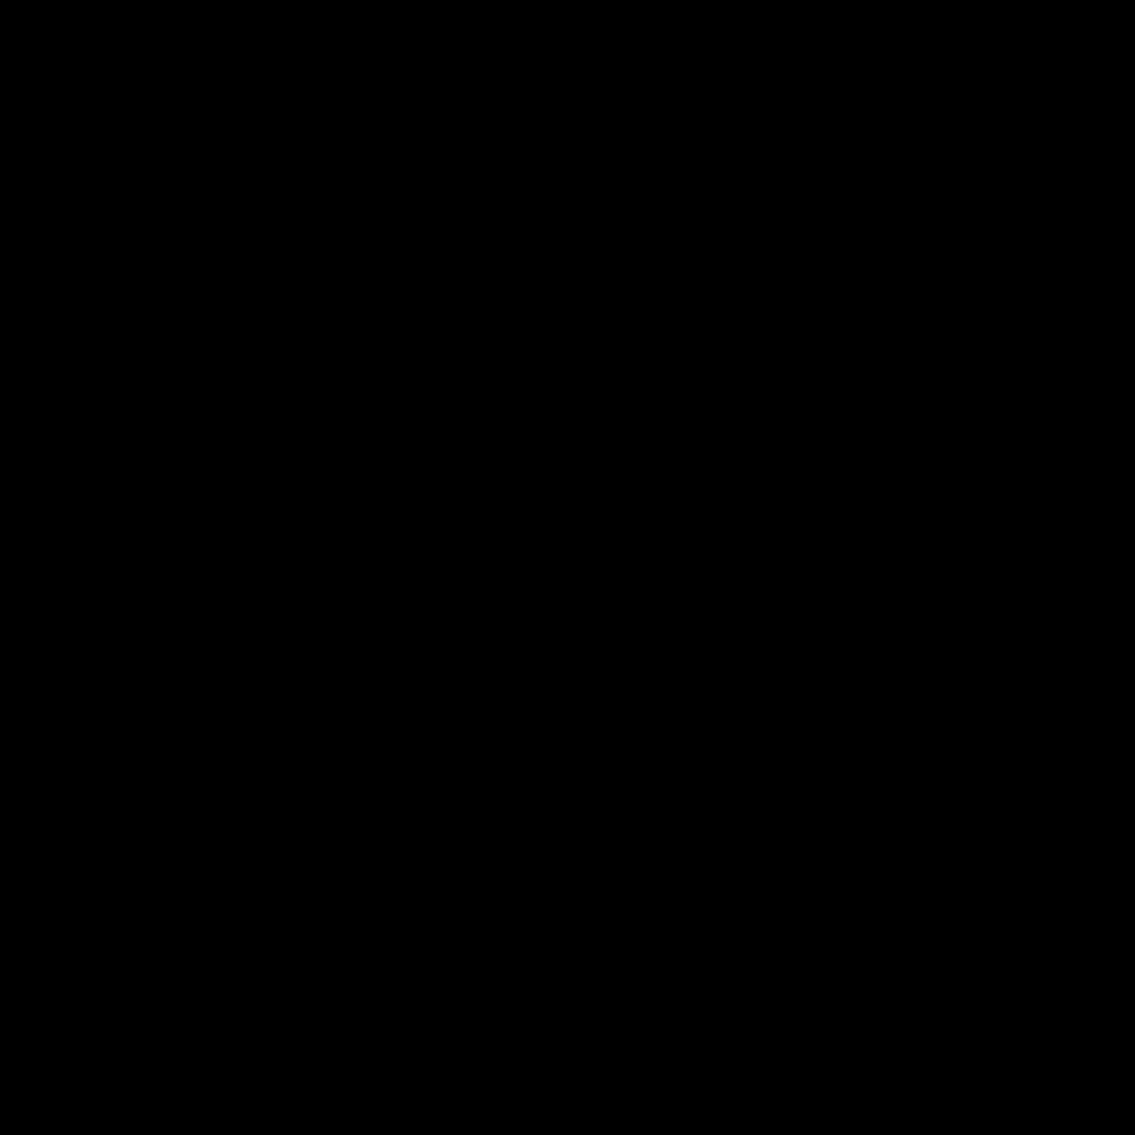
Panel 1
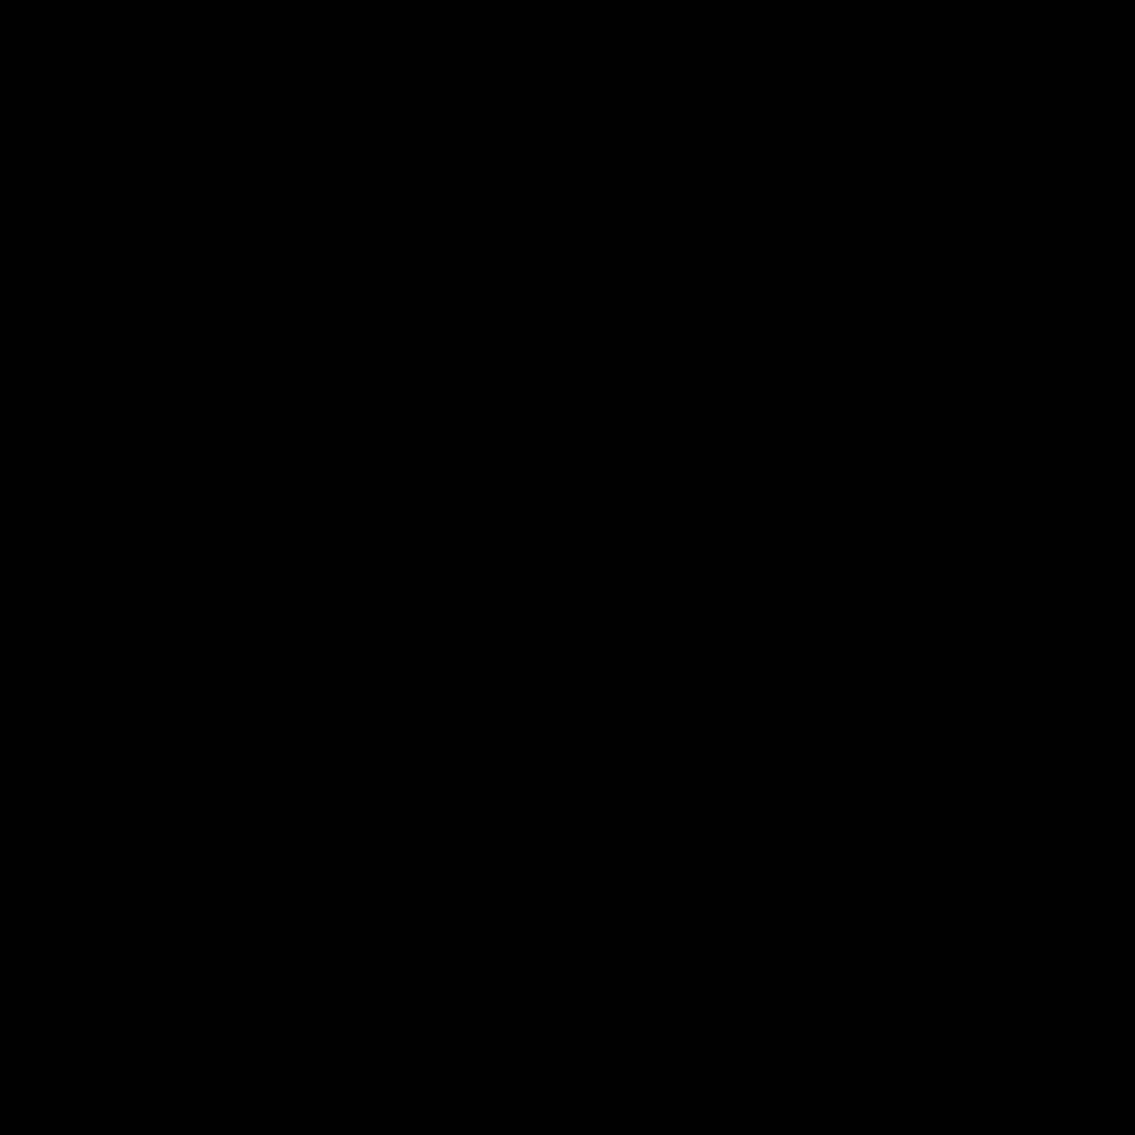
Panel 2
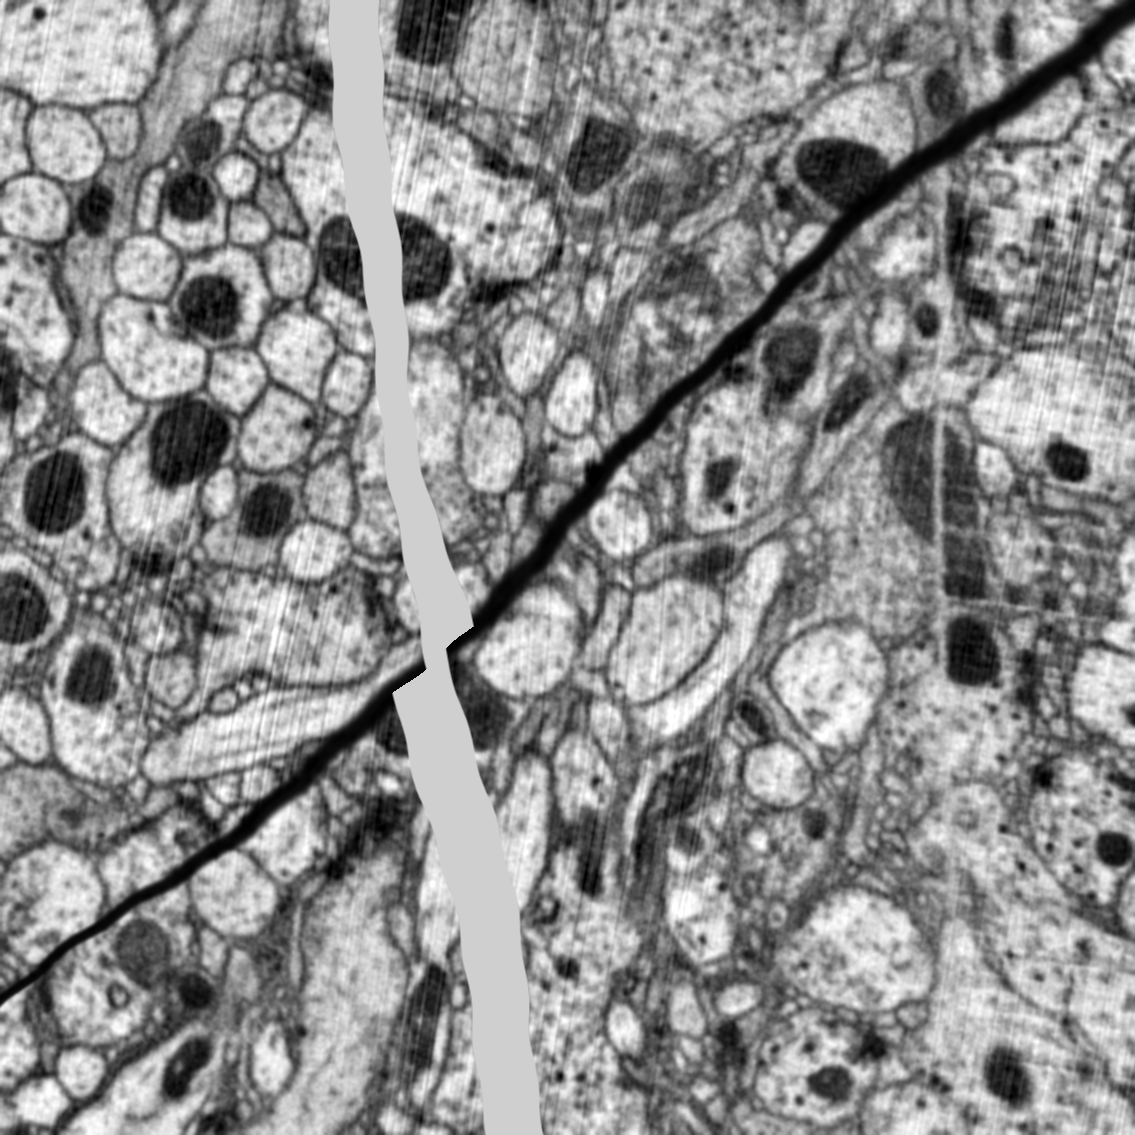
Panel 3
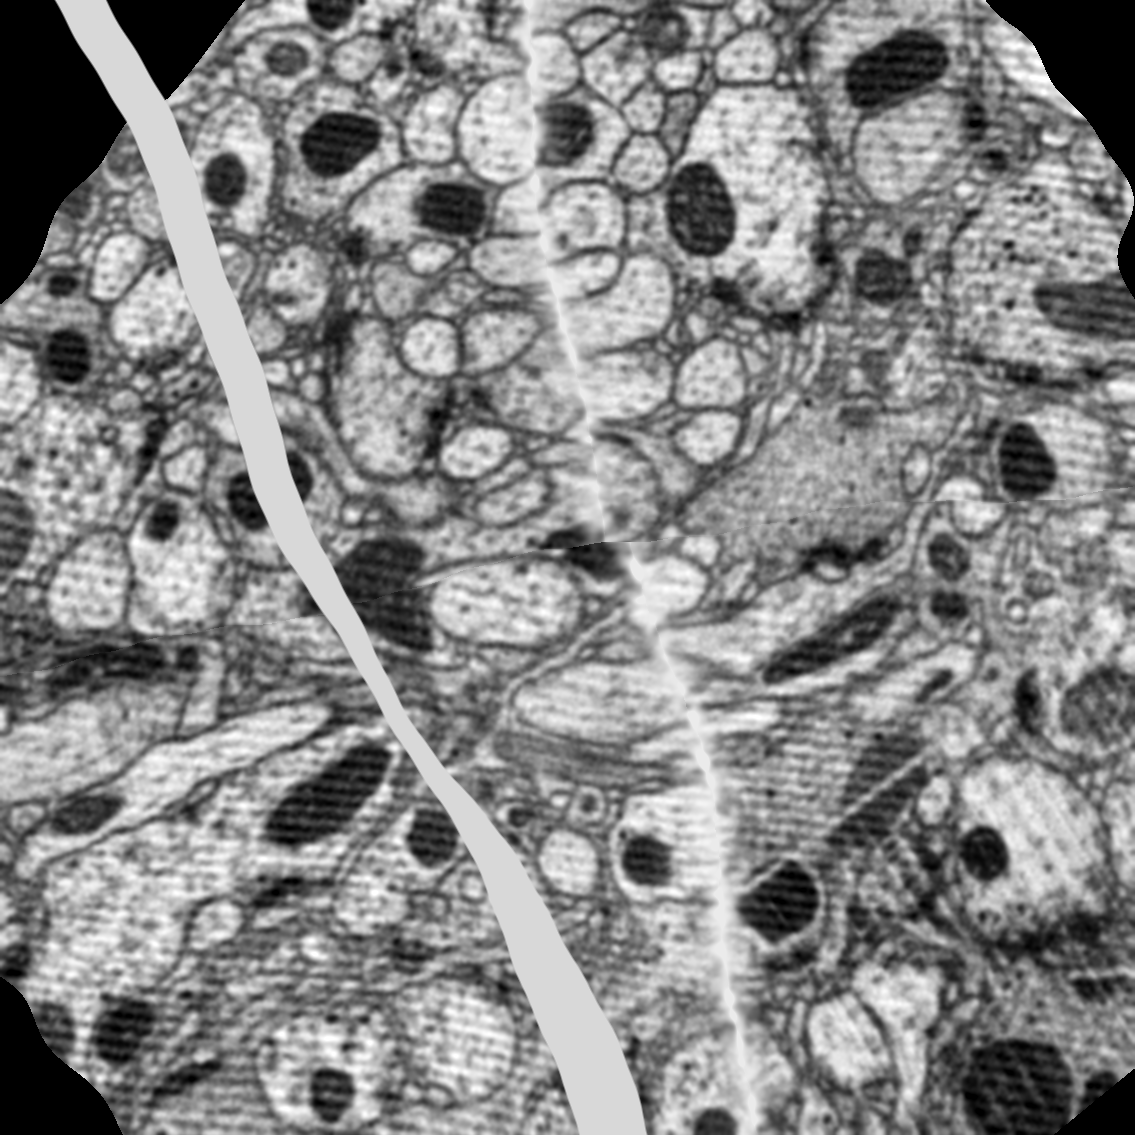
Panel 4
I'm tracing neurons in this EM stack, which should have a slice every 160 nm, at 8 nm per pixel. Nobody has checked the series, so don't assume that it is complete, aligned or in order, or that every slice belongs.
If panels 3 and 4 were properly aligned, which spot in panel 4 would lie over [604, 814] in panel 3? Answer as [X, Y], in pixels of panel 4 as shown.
[382, 760]

